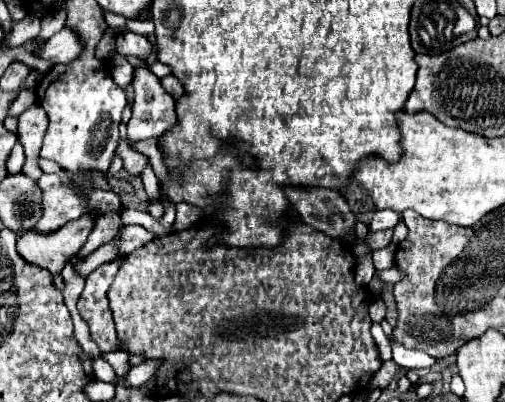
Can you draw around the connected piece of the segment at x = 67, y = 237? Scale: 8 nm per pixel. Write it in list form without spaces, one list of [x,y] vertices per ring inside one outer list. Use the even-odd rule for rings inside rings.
[[[79,217],[71,223],[65,223],[57,231],[27,231],[17,237],[17,251],[27,263],[43,267],[51,273],[61,271],[65,263],[85,245],[93,225],[93,217]]]

